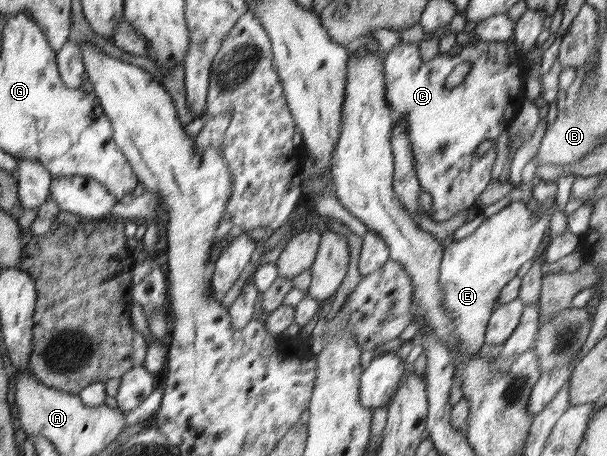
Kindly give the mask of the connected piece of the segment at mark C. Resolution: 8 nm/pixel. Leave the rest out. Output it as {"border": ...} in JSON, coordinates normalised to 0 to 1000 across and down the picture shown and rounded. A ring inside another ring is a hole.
{"border":[[[842,79],[835,92],[787,86],[786,94],[769,96],[750,123],[723,118],[703,134],[692,123],[689,96],[659,92],[641,114],[633,114],[629,132],[646,281],[667,254],[690,406],[713,434],[705,474],[718,487],[738,482],[781,452],[787,430],[807,404],[817,325],[789,344],[781,340],[781,329],[799,307],[817,311],[870,219],[865,173],[871,147],[863,138],[865,123],[852,112]],[[761,136],[778,136],[774,158],[758,184],[735,193],[735,171]]]}

